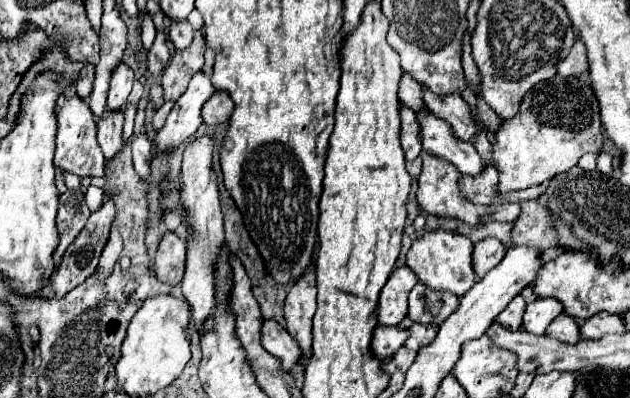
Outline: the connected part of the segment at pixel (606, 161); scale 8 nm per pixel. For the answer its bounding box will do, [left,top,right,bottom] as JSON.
[596,152,614,176]

